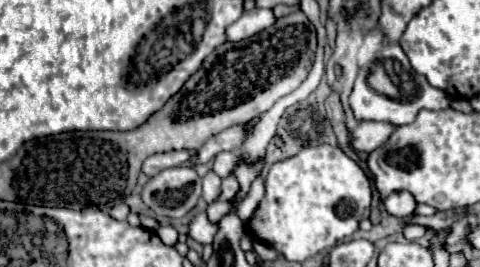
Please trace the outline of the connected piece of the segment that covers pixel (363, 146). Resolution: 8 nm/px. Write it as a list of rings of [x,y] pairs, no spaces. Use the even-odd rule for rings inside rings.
[[[362,121],[352,131],[352,147],[354,151],[372,153],[376,147],[382,147],[388,141],[388,135],[392,135],[394,125],[380,123],[380,121]]]

